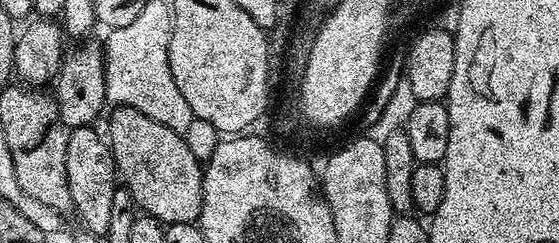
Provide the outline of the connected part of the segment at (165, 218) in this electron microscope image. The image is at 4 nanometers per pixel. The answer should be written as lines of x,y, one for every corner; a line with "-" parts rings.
127,105
110,110
105,139
118,179
131,196
132,205
164,226
195,224
203,201
203,170
196,150
186,144
180,133
153,121
139,110

